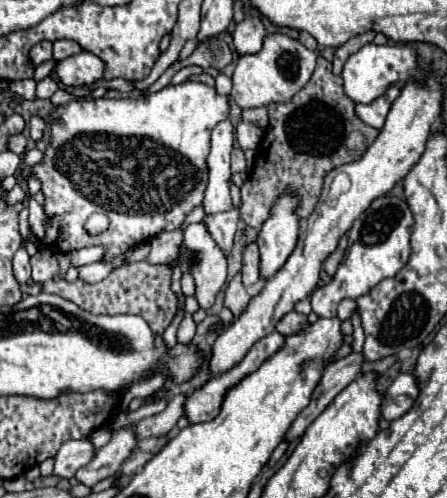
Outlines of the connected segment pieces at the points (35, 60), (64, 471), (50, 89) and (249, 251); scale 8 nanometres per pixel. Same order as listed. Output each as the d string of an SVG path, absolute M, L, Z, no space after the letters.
M42 41L38 45L34 45L30 51L28 51L28 63L32 67L38 67L46 61L52 59L52 43L50 41Z
M88 439L66 441L62 443L60 451L54 457L54 475L60 479L70 479L76 475L80 467L88 465L92 457L94 457L94 449Z
M50 75L50 77L46 77L44 81L38 83L38 87L36 87L36 97L38 97L38 99L50 99L50 97L56 93L56 89L58 89L58 81Z
M248 243L242 251L242 281L244 285L252 285L260 279L258 275L258 265L260 265L260 253L256 243Z

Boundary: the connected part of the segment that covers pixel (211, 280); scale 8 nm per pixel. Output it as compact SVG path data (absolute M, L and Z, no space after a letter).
M202 221L190 223L184 229L184 247L190 249L188 263L196 283L196 299L206 311L226 283L226 257Z

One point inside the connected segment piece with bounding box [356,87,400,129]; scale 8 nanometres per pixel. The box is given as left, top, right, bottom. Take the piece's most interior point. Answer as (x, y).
(374, 114)

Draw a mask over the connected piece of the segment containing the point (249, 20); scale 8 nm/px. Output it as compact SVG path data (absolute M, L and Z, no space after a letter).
M252 15L252 17L246 17L244 21L240 21L232 33L234 47L236 47L238 55L258 53L258 49L262 47L264 35L266 35L266 29L258 15Z

